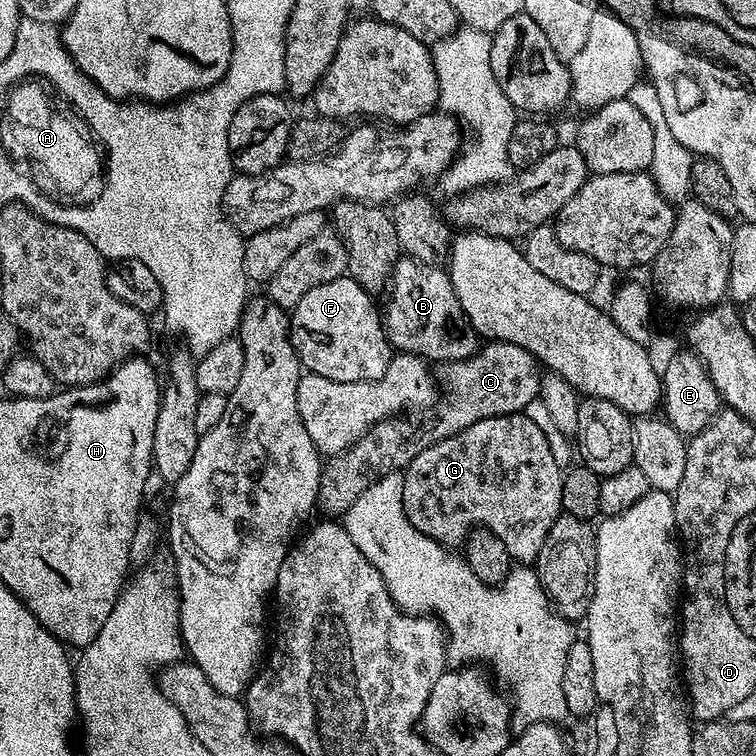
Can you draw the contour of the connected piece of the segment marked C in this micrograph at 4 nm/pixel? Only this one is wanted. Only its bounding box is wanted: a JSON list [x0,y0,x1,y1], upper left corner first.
[316,340,542,518]

